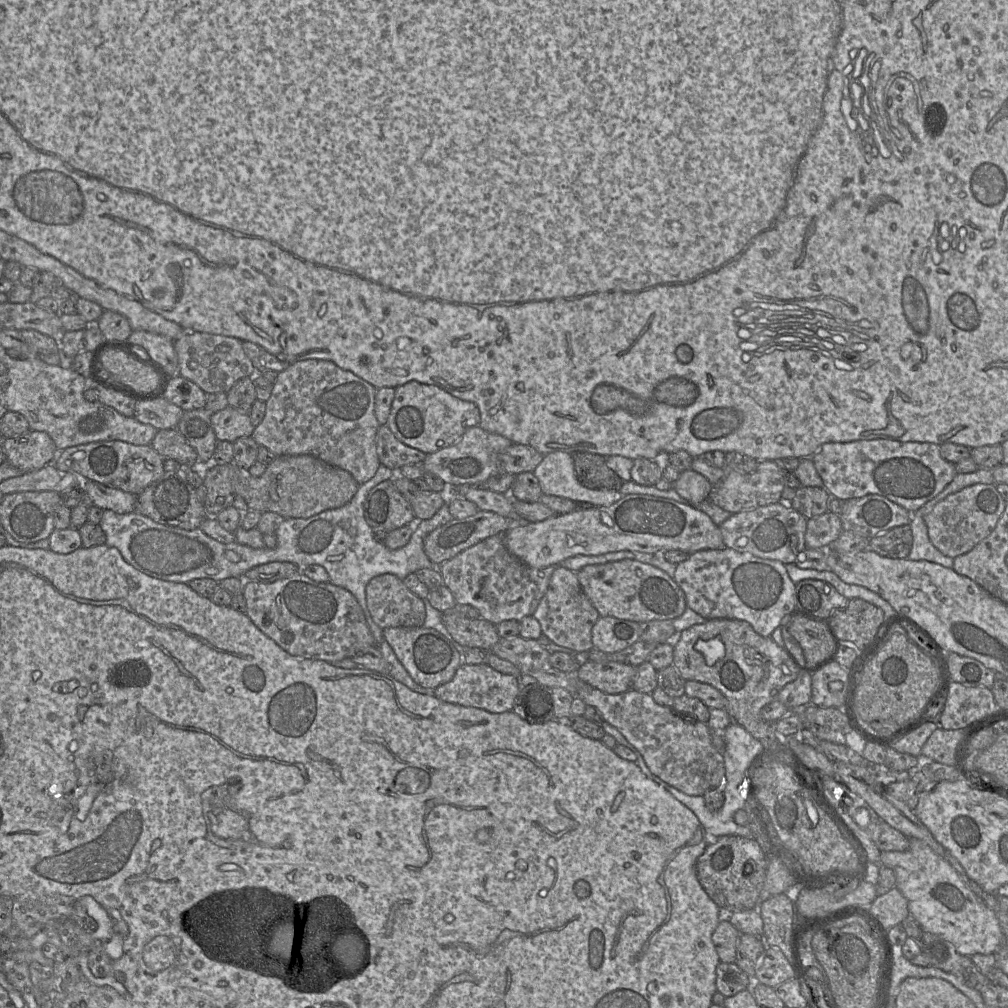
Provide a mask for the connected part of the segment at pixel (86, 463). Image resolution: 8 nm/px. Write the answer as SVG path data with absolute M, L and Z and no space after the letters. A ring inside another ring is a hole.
M121 440L96 441L65 448L58 452L54 466L61 472L101 483L138 496L161 479L166 471L164 458L151 445L133 445Z

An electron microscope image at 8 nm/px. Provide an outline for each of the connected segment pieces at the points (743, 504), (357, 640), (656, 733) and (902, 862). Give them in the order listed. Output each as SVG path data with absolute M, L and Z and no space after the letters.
M774 460L760 461L752 473L739 473L725 468L725 475L713 486L709 500L732 514L780 502L785 487L785 470L780 462Z
M297 572L274 582L244 581L246 615L265 635L293 656L335 662L351 658L363 648L377 646L357 599L348 590L329 582L316 582Z
M576 681L575 696L596 708L604 721L615 727L641 753L650 771L672 787L691 796L703 796L712 789L724 791L724 758L712 743L712 731L707 723L659 705L650 694L634 689L607 694Z
M908 838L909 847L905 851L881 852L881 863L895 873L895 887L908 902L909 915L921 927L922 931L930 932L949 941L956 951L971 958L974 954L995 954L1002 941L1002 931L995 913L985 906L977 896L969 890L955 869L944 858L936 854L925 842L917 838Z

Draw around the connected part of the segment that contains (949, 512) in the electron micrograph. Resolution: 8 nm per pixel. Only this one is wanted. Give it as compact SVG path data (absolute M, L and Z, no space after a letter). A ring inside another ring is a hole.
M977 483L949 494L925 515L929 539L946 556L955 558L962 555L994 530L1006 504L1006 500L998 492L995 483Z

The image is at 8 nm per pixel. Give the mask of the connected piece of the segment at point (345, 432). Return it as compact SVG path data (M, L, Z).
M308 359L289 363L278 373L266 403L262 422L251 437L276 456L311 455L325 463L348 471L361 485L370 480L380 466L376 435L380 423L375 415L376 388L330 360Z

